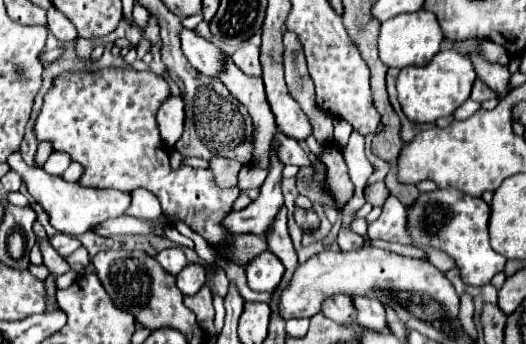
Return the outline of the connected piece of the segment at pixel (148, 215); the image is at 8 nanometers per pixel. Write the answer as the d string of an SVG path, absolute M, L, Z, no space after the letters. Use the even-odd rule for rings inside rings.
M135 188L131 192L131 198L133 198L133 202L131 202L127 214L137 216L137 218L145 218L145 220L155 220L155 222L159 220L161 206L157 204L159 200L153 192L149 192L145 188Z

